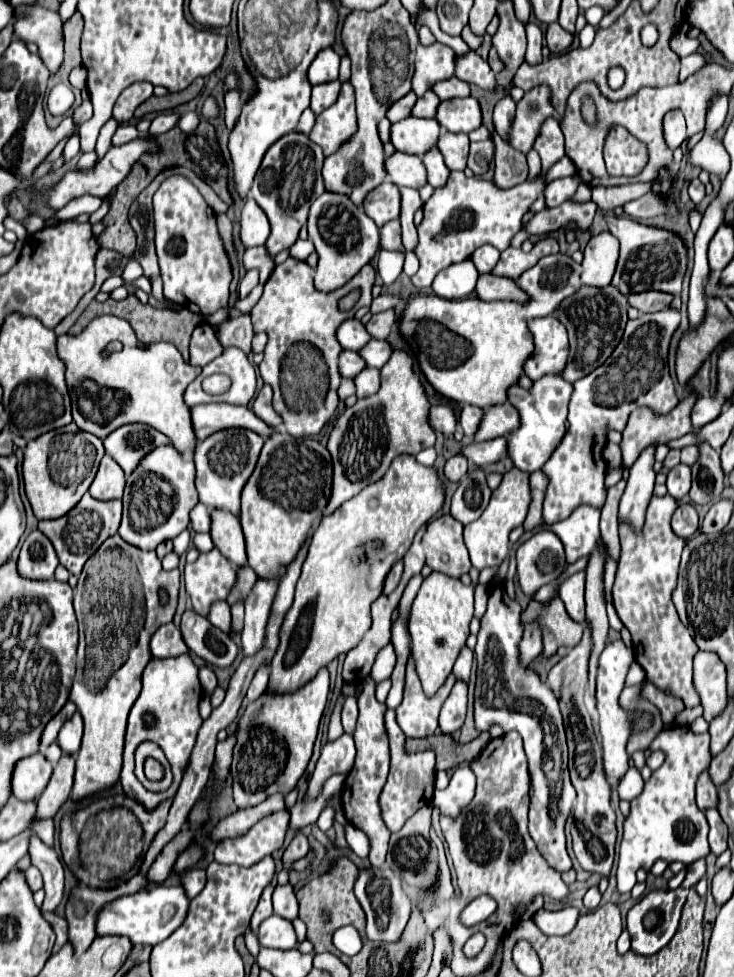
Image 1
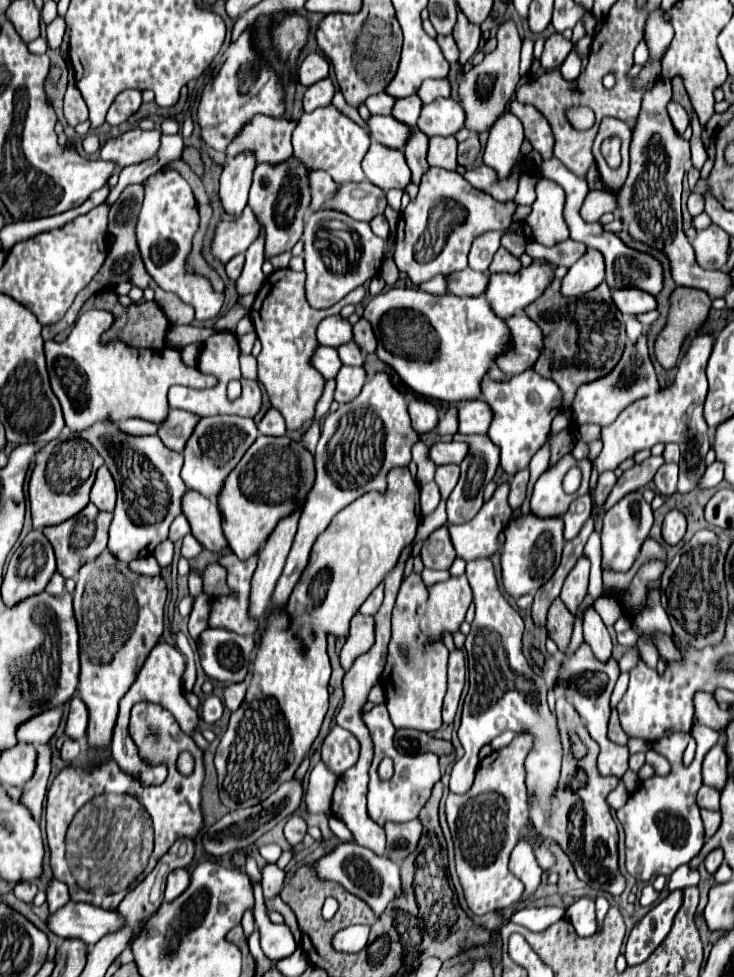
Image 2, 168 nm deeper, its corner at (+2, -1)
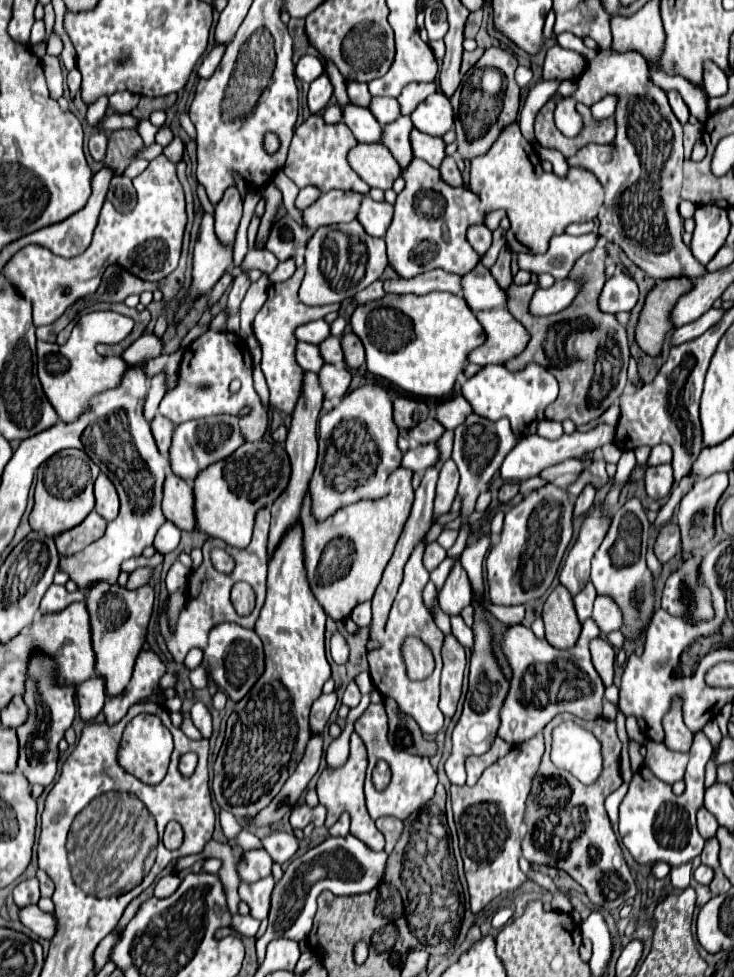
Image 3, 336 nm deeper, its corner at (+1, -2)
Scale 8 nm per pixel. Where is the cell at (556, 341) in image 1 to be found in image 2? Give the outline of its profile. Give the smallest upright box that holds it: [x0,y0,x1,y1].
[497,313,543,377]

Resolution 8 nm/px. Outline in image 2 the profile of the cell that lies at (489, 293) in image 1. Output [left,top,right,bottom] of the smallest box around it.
[447,269,489,297]

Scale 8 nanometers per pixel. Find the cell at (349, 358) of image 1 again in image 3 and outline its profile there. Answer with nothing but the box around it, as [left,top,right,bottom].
[296,342,324,372]

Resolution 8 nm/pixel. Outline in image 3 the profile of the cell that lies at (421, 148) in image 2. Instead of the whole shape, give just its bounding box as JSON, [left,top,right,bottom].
[382,116,414,168]

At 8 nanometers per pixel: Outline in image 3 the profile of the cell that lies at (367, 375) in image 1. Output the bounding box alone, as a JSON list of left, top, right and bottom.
[318,364,352,402]

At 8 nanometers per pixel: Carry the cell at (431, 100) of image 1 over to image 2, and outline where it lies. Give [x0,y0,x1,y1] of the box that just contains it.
[391,95,423,127]

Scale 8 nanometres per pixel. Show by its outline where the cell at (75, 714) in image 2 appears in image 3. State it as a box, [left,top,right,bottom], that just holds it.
[76,678,106,722]

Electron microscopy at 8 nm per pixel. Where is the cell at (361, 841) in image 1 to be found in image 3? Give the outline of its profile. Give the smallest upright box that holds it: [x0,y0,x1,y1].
[330,814,350,836]

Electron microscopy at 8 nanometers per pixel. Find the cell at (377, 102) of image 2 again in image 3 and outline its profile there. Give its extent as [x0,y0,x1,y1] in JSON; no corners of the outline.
[348,82,372,108]

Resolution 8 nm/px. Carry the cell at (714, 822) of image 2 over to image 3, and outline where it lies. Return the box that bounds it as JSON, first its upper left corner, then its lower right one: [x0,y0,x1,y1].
[702,836,718,868]

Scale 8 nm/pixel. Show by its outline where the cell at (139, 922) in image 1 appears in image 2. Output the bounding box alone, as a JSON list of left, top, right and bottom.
[47,901,123,947]

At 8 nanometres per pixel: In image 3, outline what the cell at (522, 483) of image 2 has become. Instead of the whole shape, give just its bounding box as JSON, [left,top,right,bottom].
[498,482,520,504]

